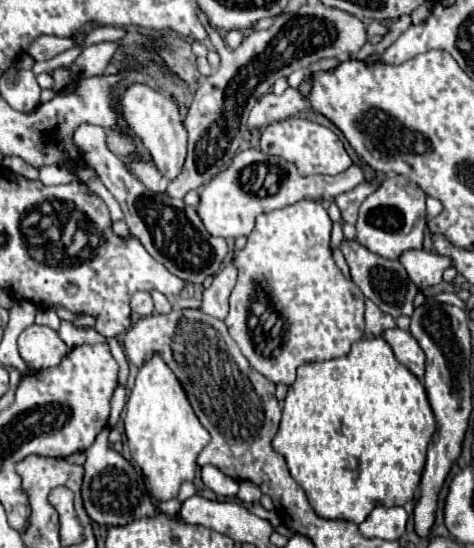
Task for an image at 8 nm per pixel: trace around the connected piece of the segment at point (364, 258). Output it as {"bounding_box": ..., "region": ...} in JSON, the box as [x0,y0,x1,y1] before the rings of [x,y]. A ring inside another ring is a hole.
{"bounding_box":[340,239,418,319],"region":[[[344,239],[342,245],[340,245],[344,257],[346,257],[346,263],[350,267],[350,273],[352,273],[352,281],[360,287],[360,291],[364,293],[366,299],[374,301],[384,313],[392,315],[394,319],[400,317],[400,315],[412,315],[414,311],[414,297],[418,293],[418,287],[408,279],[406,275],[406,269],[402,267],[400,261],[390,261],[390,259],[384,259],[372,251],[368,251],[366,247],[362,247],[358,241],[350,241],[350,239]]]}

